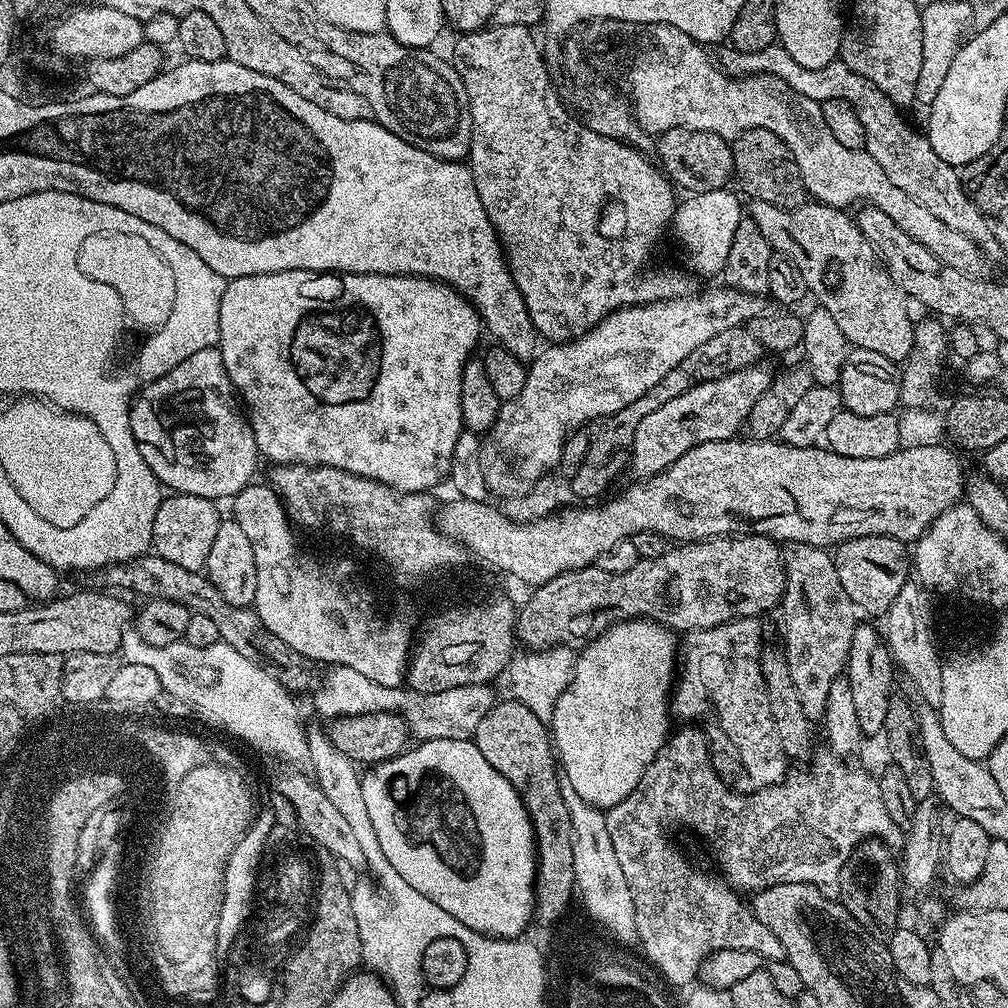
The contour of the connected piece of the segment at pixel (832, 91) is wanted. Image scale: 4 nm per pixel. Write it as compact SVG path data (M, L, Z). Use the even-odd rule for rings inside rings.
M778 42L759 50L727 51L718 56L718 64L725 73L733 77L743 78L767 73L777 76L793 92L811 100L823 102L838 98L850 102L862 122L862 130L866 130L863 151L868 152L870 158L878 162L878 166L882 166L882 174L886 174L886 178L890 178L890 182L894 182L898 190L910 194L914 202L926 206L926 210L930 210L934 218L942 218L946 226L966 234L966 238L975 242L985 257L1000 252L993 225L989 217L980 211L965 192L961 173L953 165L942 162L938 154L934 154L934 146L930 146L927 135L923 131L915 132L904 121L904 116L900 113L903 111L878 86L874 86L874 82L862 78L862 74L854 74L854 70L850 70L850 66L846 66L839 58L818 70L798 66L798 62L794 62Z

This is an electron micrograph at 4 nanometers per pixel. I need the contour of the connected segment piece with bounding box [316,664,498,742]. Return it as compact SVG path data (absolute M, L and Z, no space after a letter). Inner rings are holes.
M331 665L324 676L324 689L316 700L316 708L327 718L361 716L371 712L397 712L408 724L408 731L417 741L467 740L475 737L478 722L497 703L498 696L487 684L458 686L441 692L414 692L407 686L391 688L366 678L350 666ZM417 736L417 737L416 737Z

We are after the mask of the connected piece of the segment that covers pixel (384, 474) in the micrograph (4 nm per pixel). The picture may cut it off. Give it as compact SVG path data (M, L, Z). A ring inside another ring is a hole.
M282 270L274 274L250 274L225 283L222 306L218 310L218 330L220 331L218 347L226 366L226 374L230 378L233 388L236 389L243 407L250 413L252 433L260 455L265 461L273 460L273 465L276 466L286 464L330 466L338 470L353 472L364 478L377 480L403 492L428 492L435 484L445 483L448 480L448 471L454 458L454 446L457 444L461 432L465 431L462 422L462 372L469 360L473 359L475 352L472 351L475 350L476 343L480 340L480 332L482 336L482 321L479 314L476 313L476 307L458 289L451 288L449 284L443 284L441 280L430 280L426 276L387 276L386 274L358 274L357 272L311 272L310 270Z

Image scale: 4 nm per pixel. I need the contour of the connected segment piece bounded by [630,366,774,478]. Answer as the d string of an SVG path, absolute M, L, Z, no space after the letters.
M761 366L743 368L737 372L726 374L717 380L707 380L682 394L678 398L670 398L658 410L646 414L642 422L638 422L634 442L630 453L631 471L636 471L640 478L656 476L666 470L686 450L694 450L694 446L702 446L702 442L718 442L731 440L736 432L745 427L750 410L758 398L766 391L774 379Z

